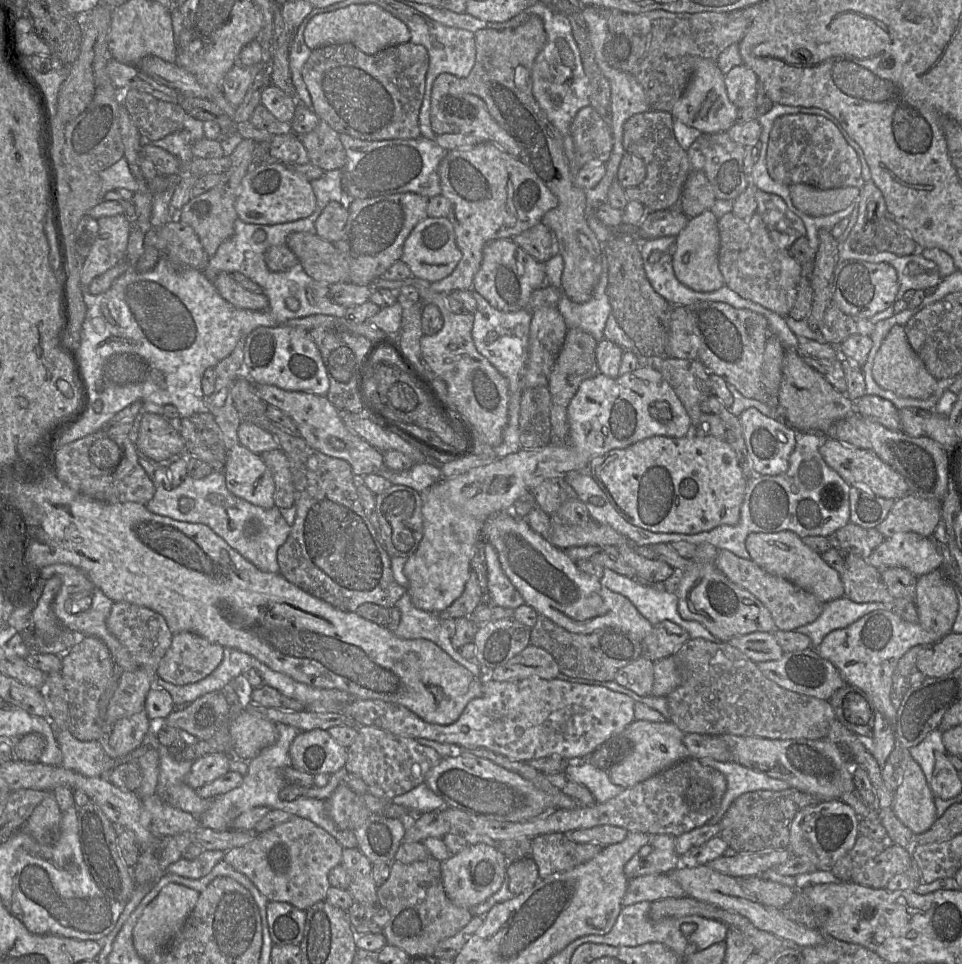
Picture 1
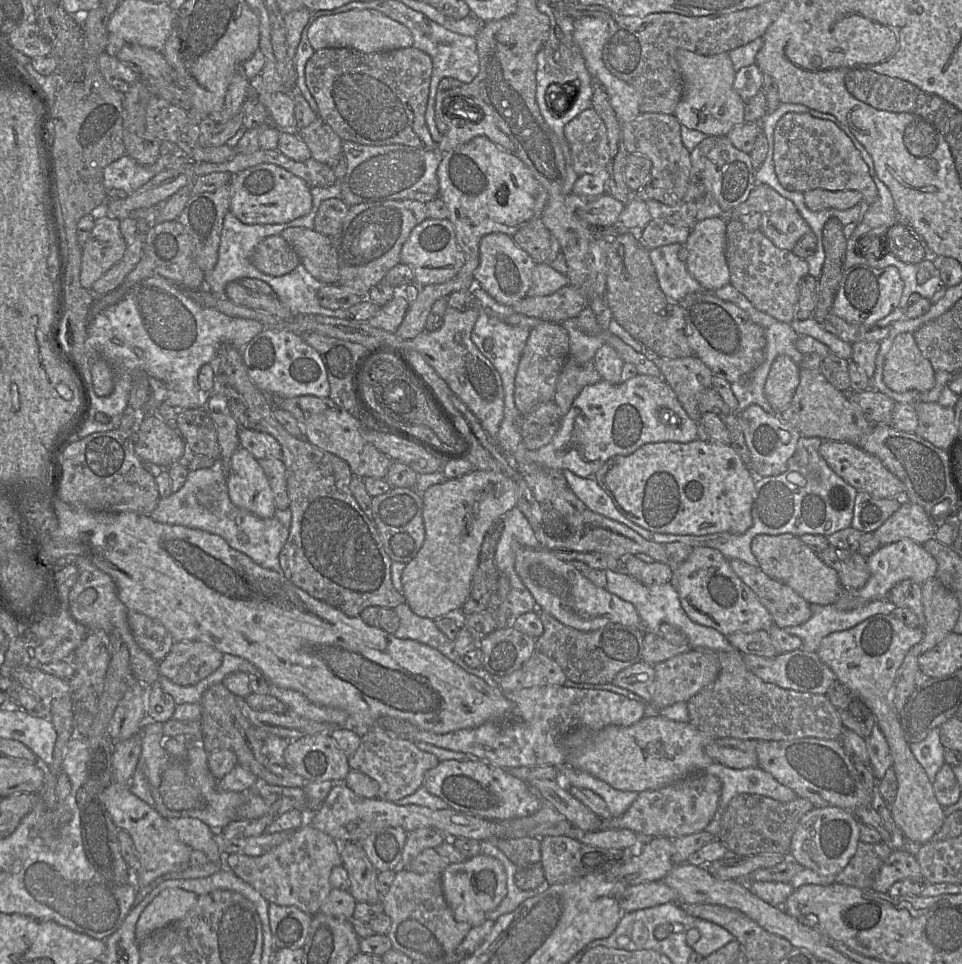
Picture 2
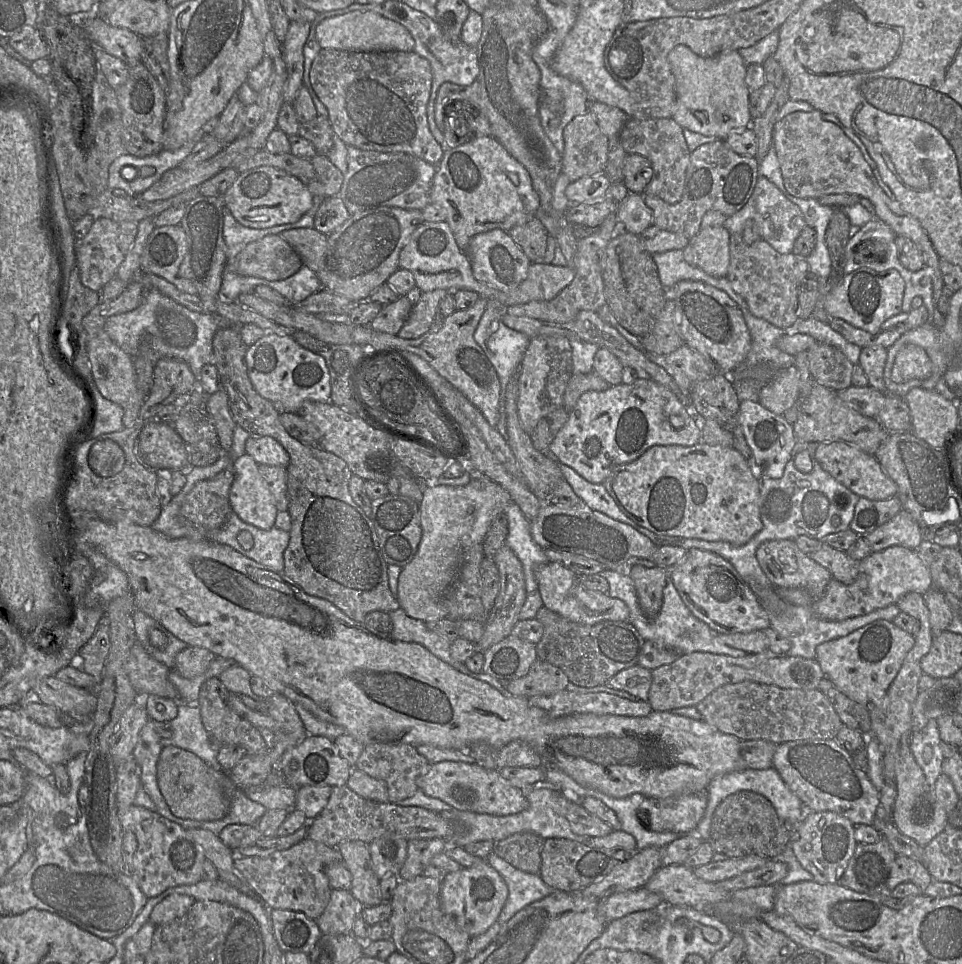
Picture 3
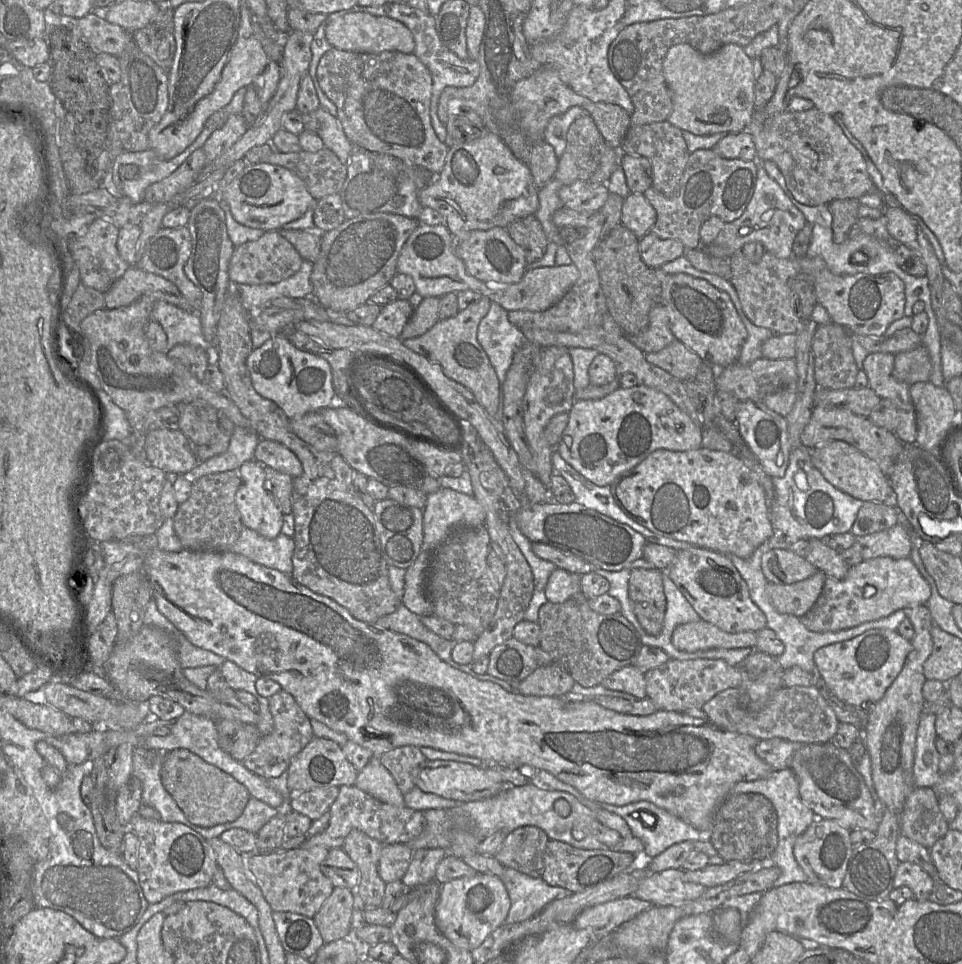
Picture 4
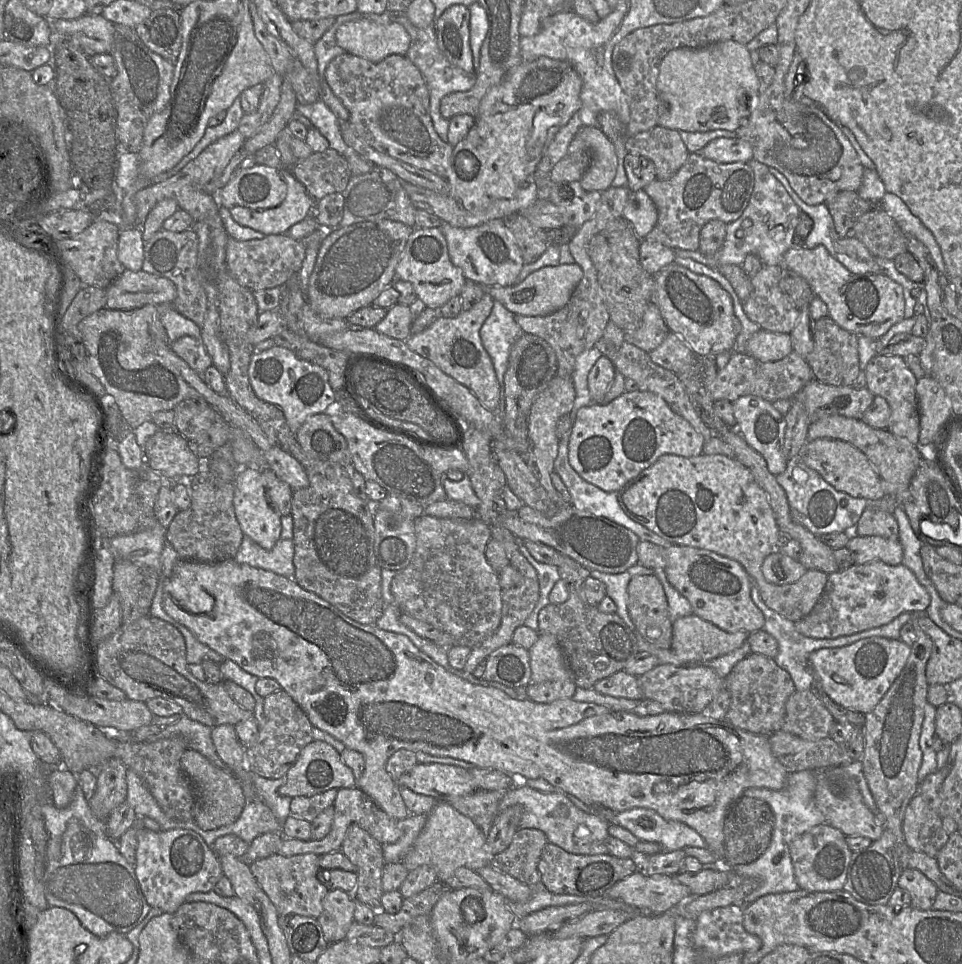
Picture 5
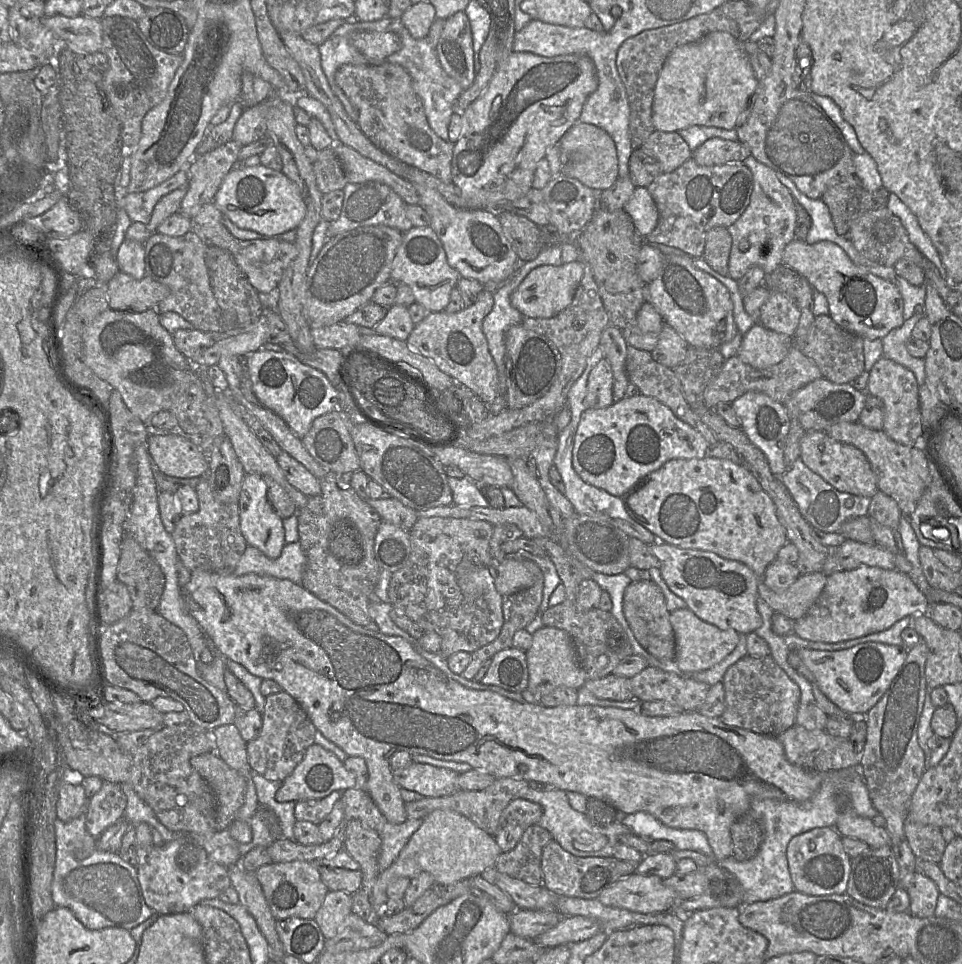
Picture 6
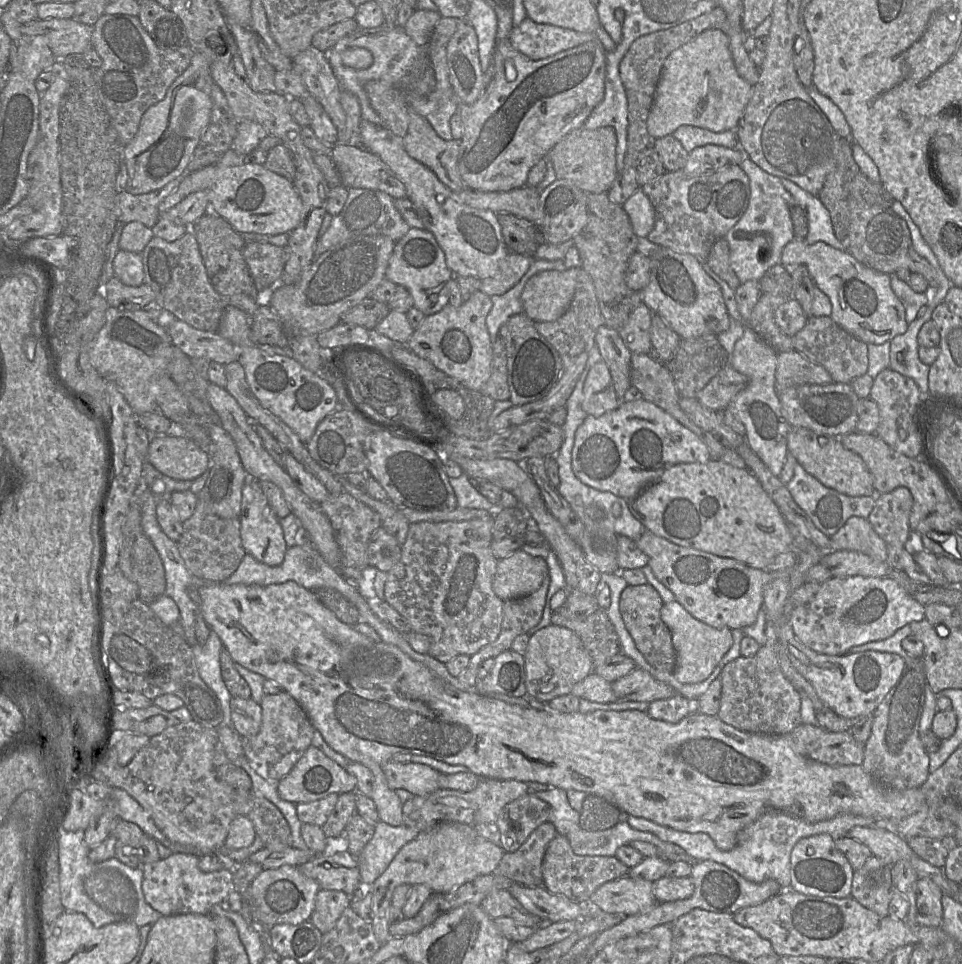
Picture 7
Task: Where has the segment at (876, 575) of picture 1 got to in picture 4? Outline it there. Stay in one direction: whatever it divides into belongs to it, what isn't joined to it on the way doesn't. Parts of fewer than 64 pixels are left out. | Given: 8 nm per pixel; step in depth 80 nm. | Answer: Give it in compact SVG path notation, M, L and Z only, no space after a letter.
M818 539L808 540L809 552L805 558L827 577L843 579L850 567L843 561L840 553Z

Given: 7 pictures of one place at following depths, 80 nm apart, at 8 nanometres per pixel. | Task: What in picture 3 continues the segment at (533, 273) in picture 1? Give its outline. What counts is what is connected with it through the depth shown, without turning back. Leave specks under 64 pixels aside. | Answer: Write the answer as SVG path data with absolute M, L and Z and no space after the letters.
M493 229L473 236L466 254L470 259L474 278L500 291L514 290L525 280L531 265L531 261L508 232L501 229Z

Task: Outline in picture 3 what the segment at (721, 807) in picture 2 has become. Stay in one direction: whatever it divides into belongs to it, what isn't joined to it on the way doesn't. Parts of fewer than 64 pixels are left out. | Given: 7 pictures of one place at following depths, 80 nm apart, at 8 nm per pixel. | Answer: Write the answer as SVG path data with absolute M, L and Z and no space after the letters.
M774 768L733 771L714 777L706 788L708 794L707 806L695 830L696 835L703 841L709 841L712 818L716 808L725 798L739 791L752 791L766 797L772 803L777 815L786 822L787 825L794 825L795 830L804 817L803 803L798 796L788 788Z

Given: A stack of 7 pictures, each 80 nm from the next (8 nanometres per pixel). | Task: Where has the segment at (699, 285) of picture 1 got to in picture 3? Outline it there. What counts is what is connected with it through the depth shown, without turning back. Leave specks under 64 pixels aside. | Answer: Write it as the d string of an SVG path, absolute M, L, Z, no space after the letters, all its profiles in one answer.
M724 226L700 229L690 244L696 266L712 277L728 277L731 237Z

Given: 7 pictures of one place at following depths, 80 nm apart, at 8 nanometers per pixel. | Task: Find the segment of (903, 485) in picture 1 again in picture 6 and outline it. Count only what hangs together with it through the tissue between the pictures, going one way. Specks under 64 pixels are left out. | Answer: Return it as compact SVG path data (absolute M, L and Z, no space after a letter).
M806 431L800 441L800 449L800 458L805 465L838 491L869 498L879 491L869 460L855 446L837 441L823 431Z

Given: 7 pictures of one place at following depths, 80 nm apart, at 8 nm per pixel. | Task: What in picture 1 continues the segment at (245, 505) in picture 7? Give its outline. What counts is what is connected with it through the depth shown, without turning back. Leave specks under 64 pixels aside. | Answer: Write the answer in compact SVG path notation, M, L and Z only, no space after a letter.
M237 444L227 451L223 473L233 495L264 509L275 506L273 476L261 455Z

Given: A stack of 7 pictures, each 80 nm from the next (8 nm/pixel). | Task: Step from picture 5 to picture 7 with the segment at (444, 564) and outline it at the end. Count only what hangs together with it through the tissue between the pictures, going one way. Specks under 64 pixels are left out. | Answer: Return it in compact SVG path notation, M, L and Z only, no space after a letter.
M494 516L409 525L401 557L387 572L384 598L409 624L411 630L430 639L428 655L447 663L458 655L471 656L494 642L501 630L503 601L494 593L492 581L498 560L491 551Z

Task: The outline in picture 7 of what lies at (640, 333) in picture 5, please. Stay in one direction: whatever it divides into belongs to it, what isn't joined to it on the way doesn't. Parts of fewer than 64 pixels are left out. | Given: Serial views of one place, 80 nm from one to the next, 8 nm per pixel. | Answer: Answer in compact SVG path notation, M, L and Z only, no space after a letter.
M641 302L630 313L625 325L618 330L624 344L632 353L649 354L652 315L648 306Z

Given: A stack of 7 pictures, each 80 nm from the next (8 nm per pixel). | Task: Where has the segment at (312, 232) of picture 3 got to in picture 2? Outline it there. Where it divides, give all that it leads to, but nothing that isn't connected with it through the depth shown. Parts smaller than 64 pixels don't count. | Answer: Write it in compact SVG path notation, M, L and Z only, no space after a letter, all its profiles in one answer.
M303 227L287 228L281 236L314 278L323 284L338 283L337 253L330 237Z

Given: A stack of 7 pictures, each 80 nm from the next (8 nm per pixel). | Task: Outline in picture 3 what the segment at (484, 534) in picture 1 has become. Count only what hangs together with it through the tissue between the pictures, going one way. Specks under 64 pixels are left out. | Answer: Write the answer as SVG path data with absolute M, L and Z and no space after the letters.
M547 562L536 567L534 576L545 607L570 621L594 625L601 621L629 621L628 606L620 599L585 588L580 577L558 562Z

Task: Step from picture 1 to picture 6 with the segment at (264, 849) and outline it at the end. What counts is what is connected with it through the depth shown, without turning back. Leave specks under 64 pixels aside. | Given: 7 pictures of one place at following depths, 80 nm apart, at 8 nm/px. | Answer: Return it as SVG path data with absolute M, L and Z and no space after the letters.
M307 861L272 862L261 866L255 875L261 884L271 913L277 921L290 917L314 919L329 891L316 867Z

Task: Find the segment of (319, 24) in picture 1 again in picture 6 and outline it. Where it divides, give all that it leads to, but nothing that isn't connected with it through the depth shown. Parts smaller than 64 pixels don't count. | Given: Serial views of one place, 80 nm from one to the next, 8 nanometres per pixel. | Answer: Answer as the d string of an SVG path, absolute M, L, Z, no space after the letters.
M357 31L351 34L350 41L371 65L381 65L402 48L400 37L393 32Z

